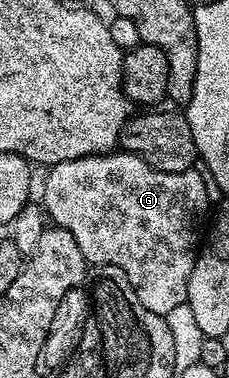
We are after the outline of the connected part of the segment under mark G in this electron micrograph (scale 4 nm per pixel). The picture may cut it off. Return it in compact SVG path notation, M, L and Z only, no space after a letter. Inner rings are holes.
M111 151L56 163L49 166L47 173L50 174L46 177L40 204L57 228L66 229L72 239L76 239L76 247L80 247L87 263L120 267L120 271L128 275L136 299L140 299L148 311L164 315L172 311L172 307L186 304L188 279L200 248L202 220L206 217L206 208L212 205L197 168L169 173L154 169L135 153Z

